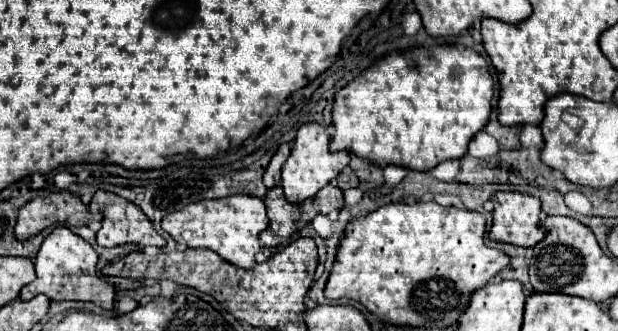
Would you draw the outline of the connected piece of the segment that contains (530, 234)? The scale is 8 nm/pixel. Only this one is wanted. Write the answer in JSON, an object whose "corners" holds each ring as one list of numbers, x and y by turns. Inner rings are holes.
{"corners":[[498,191,492,195,494,203,494,223,488,233,492,241,512,243,516,247,534,247,544,239,544,231,540,227,540,199,532,199,530,195,522,193,510,193,510,191]]}

